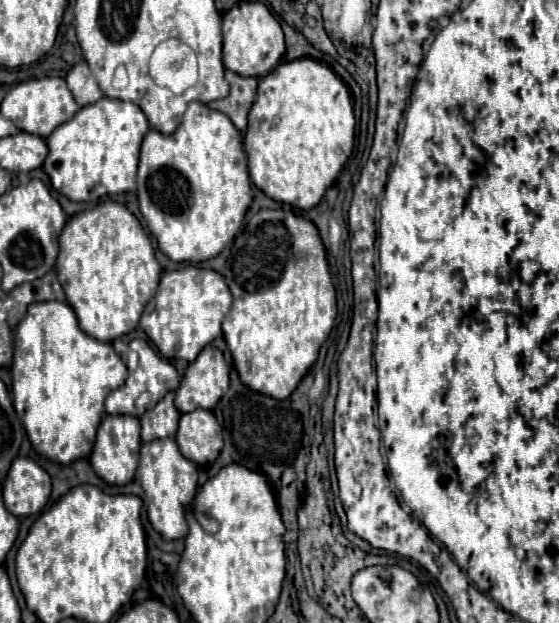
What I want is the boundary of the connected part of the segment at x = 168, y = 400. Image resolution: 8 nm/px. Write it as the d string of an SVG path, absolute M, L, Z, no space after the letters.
M167 393L155 409L147 411L141 417L141 441L149 443L153 439L165 439L165 437L175 437L177 427L179 427L179 417L181 413L173 405L175 393Z

